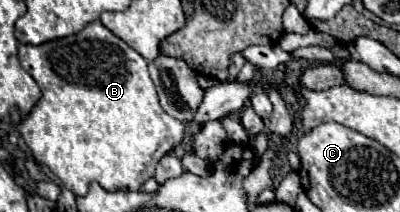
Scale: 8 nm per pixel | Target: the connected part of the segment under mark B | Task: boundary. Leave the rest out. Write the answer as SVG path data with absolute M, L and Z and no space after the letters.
M100 20L90 22L78 34L44 42L40 46L20 44L18 58L22 68L42 90L40 100L18 122L20 136L34 160L40 166L48 166L62 186L76 196L86 196L90 182L98 182L106 190L140 190L142 184L154 176L158 160L182 142L184 124L170 118L158 104L158 94L148 74L146 60L104 28Z

